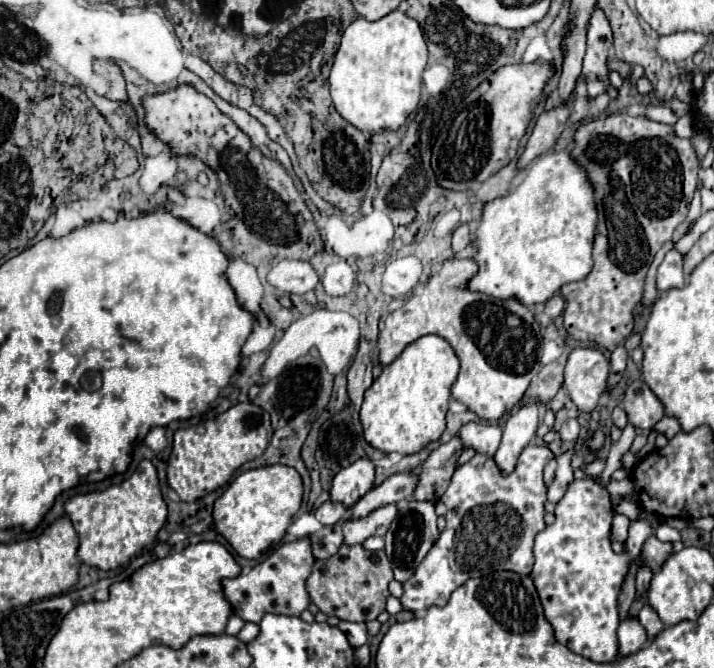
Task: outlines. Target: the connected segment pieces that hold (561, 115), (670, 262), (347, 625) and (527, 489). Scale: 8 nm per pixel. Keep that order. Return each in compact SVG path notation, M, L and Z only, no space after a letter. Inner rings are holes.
M564 105L564 107L554 107L552 111L544 111L538 117L536 127L528 139L528 145L518 159L518 165L516 165L518 171L524 171L538 155L550 151L556 145L560 133L564 131L568 115L570 115L570 109L568 105Z
M672 249L666 253L664 261L658 267L656 287L658 287L658 291L668 291L674 287L682 287L684 283L686 281L684 281L684 273L682 273L682 255L676 249Z
M340 621L338 629L344 631L348 643L358 649L368 641L368 633L366 633L366 623L350 623L350 621Z
M528 445L514 473L508 477L502 477L494 459L486 455L474 455L456 469L452 483L442 495L442 503L448 507L446 529L418 565L416 573L404 583L404 595L400 597L402 609L418 613L432 605L446 605L456 587L492 571L504 569L518 575L532 571L534 537L546 527L546 485L542 481L542 469L550 459L554 459L554 453L546 445Z

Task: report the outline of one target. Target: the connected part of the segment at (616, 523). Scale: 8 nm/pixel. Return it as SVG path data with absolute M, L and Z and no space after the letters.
M616 513L614 521L612 521L612 539L624 543L628 537L628 527L630 527L630 519L626 515Z

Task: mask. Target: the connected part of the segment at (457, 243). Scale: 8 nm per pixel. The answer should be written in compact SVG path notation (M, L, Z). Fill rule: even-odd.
M460 225L452 233L452 251L454 253L460 253L462 249L466 249L468 243L470 243L470 229L468 229L468 225Z

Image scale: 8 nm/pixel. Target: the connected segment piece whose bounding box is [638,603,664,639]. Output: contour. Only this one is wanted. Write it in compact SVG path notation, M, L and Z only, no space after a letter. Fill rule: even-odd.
M646 603L646 605L642 607L642 611L638 613L638 619L640 619L640 623L644 625L644 629L646 629L646 633L648 633L648 639L654 639L654 637L658 635L658 631L664 629L664 623L658 619L656 611L654 611L648 603Z

